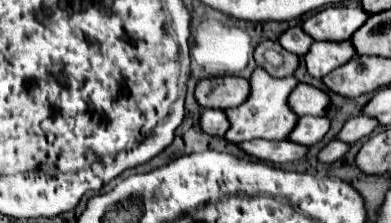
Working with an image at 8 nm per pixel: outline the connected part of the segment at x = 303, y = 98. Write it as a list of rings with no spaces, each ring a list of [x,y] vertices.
[[[297,84],[289,96],[289,106],[297,116],[325,116],[329,110],[329,96],[311,84]]]

